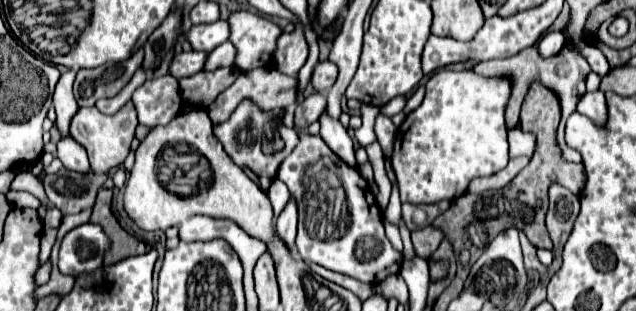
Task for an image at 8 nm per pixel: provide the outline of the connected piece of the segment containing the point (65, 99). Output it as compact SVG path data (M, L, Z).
M67 70L61 74L57 88L53 92L53 106L57 112L57 126L61 130L61 136L67 136L69 132L69 120L73 118L73 114L77 112L77 102L73 98L73 80L75 80L75 72Z

